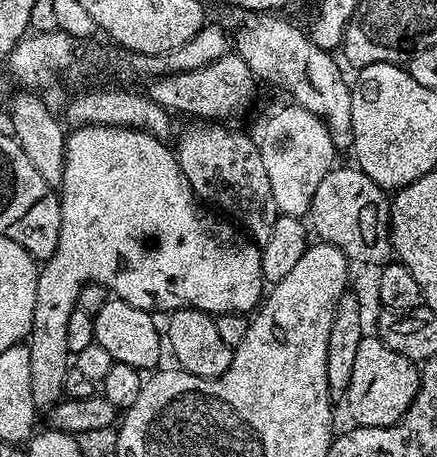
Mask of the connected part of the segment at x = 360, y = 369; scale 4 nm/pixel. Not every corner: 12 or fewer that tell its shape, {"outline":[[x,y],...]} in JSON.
{"outline":[[375,334],[342,397],[357,427],[398,422],[420,388],[411,359]]}

